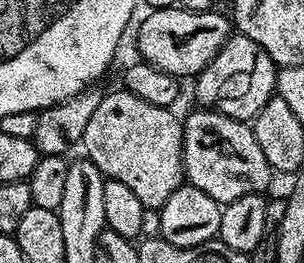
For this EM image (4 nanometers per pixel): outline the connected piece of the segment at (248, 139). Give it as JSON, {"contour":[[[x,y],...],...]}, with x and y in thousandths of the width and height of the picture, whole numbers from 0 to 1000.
{"contour":[[[648,422],[605,456],[599,490],[599,646],[622,700],[632,711],[655,711],[730,783],[776,753],[803,753],[803,738],[872,734],[878,726],[872,715],[888,700],[895,646],[882,631],[882,601],[868,601],[855,555],[842,555],[832,483],[793,456],[750,449],[730,426]]]}

